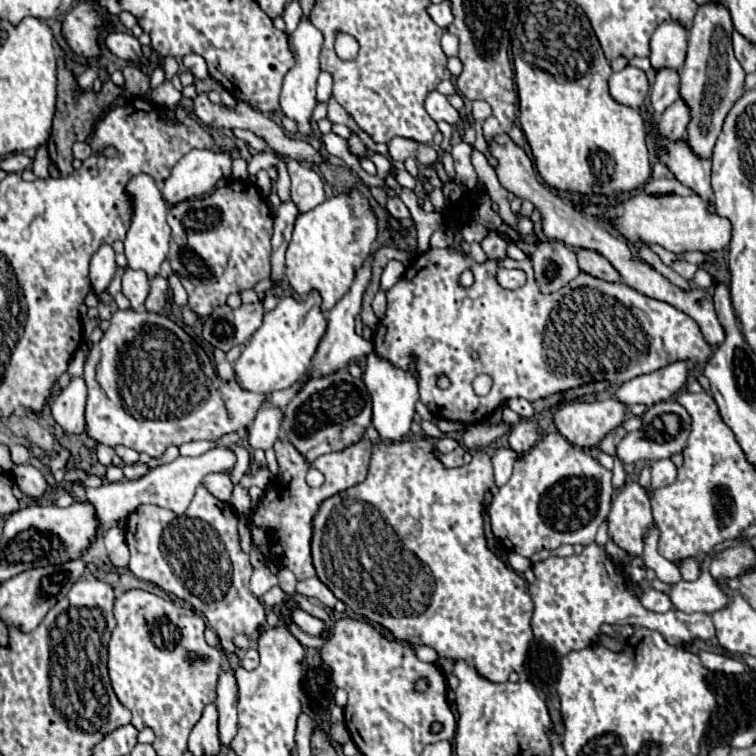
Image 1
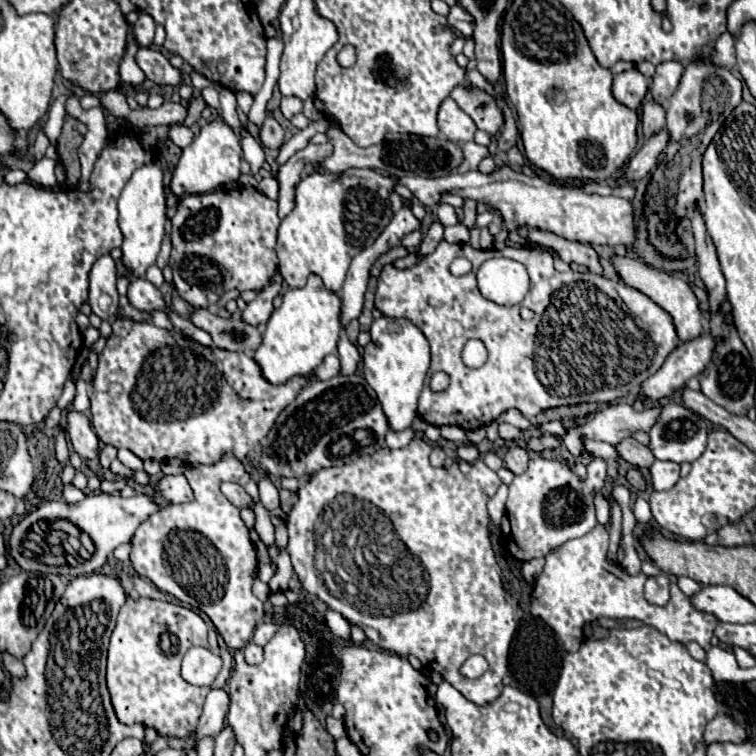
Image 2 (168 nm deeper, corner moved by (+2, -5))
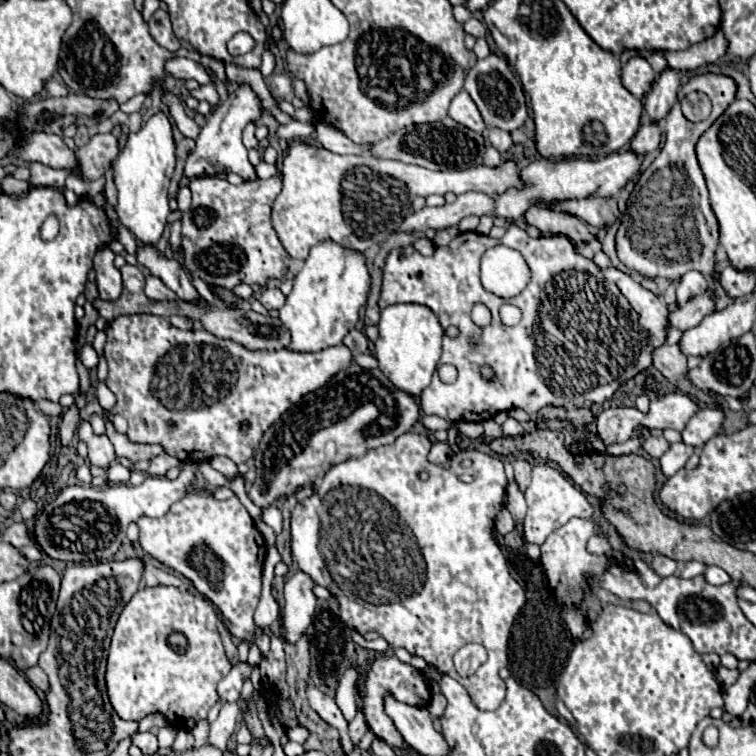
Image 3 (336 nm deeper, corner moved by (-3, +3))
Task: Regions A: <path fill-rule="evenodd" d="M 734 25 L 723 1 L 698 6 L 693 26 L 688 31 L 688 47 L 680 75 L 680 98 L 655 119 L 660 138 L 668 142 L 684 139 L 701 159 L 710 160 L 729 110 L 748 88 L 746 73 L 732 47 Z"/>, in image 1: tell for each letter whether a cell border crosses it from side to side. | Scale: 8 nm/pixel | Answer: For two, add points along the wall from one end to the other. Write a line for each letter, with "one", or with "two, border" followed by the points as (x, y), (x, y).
A: two, border (680, 97), (690, 114), (684, 138)

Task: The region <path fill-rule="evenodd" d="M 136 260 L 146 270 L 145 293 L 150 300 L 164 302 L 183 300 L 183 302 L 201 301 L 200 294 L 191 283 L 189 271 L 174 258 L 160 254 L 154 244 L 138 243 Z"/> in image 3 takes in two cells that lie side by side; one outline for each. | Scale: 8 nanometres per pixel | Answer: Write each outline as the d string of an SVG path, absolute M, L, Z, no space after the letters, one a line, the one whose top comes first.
M138 243L137 246L136 260L141 268L146 270L147 274L162 280L163 284L175 292L178 300L193 303L202 300L191 283L192 275L178 259L166 258L154 244Z
M146 274L145 281L145 293L150 300L164 302L164 301L175 301L177 300L175 292L170 290L166 284L163 284L162 280Z

